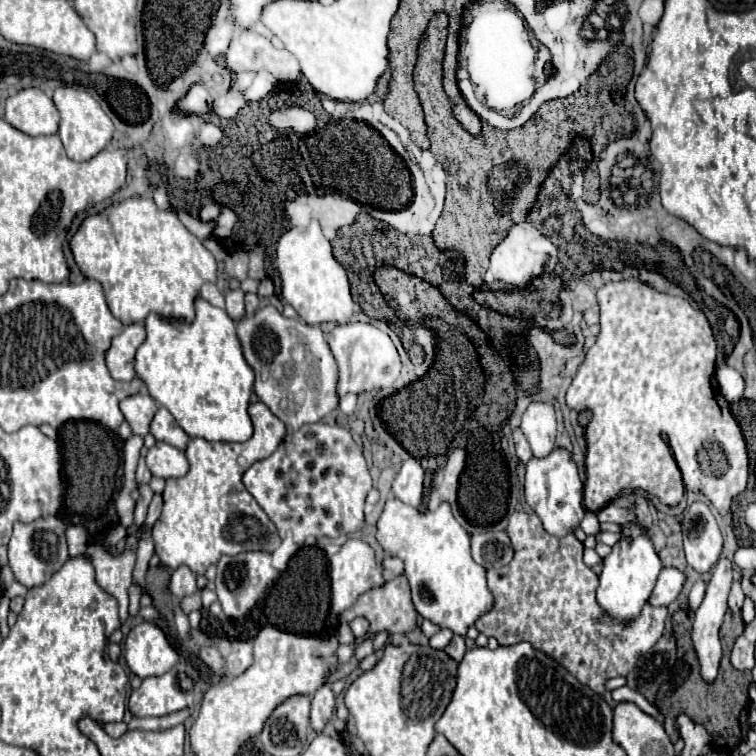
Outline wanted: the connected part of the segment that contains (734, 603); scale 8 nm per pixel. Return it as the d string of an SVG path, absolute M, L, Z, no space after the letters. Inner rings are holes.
M735 579L733 587L731 587L731 593L729 593L729 609L733 613L739 613L741 607L743 607L743 601L745 601L745 593L741 589L741 579Z

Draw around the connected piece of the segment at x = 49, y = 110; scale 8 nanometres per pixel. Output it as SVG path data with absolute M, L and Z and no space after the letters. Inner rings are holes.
M27 87L7 97L5 121L33 137L53 135L59 127L55 103L37 87Z

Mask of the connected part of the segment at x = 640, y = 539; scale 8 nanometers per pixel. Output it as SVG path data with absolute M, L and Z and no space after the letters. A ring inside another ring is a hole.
M639 519L627 521L625 525L621 525L621 529L623 529L621 533L629 539L621 539L619 543L615 543L611 553L603 559L603 571L599 575L599 589L597 589L597 603L617 621L627 623L629 619L637 617L641 607L647 603L663 565L653 547L651 535L647 533L647 529Z

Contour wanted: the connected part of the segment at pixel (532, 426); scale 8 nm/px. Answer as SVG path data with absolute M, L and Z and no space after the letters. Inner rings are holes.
M531 401L523 413L521 429L533 455L545 457L555 447L555 407L547 401Z

